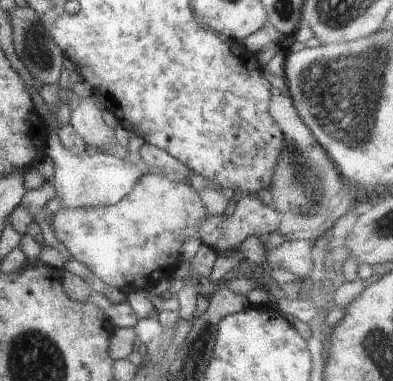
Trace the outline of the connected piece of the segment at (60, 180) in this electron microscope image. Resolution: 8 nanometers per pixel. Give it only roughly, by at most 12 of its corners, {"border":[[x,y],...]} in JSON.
{"border":[[56,133],[44,154],[64,210],[121,202],[151,168],[99,151],[74,155]]}

